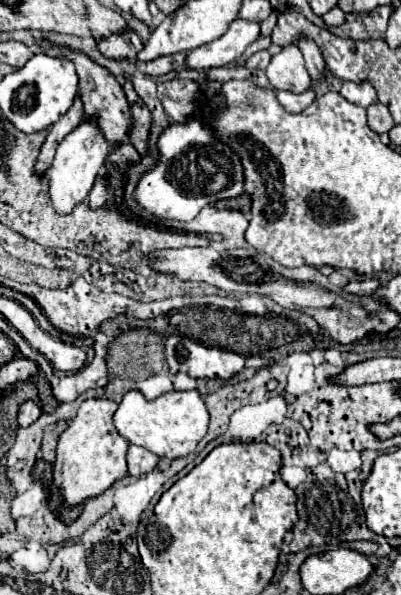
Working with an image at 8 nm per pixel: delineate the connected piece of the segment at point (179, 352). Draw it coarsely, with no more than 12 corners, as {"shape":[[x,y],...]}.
{"shape":[[182,335],[166,339],[170,373],[230,379],[244,355]]}

